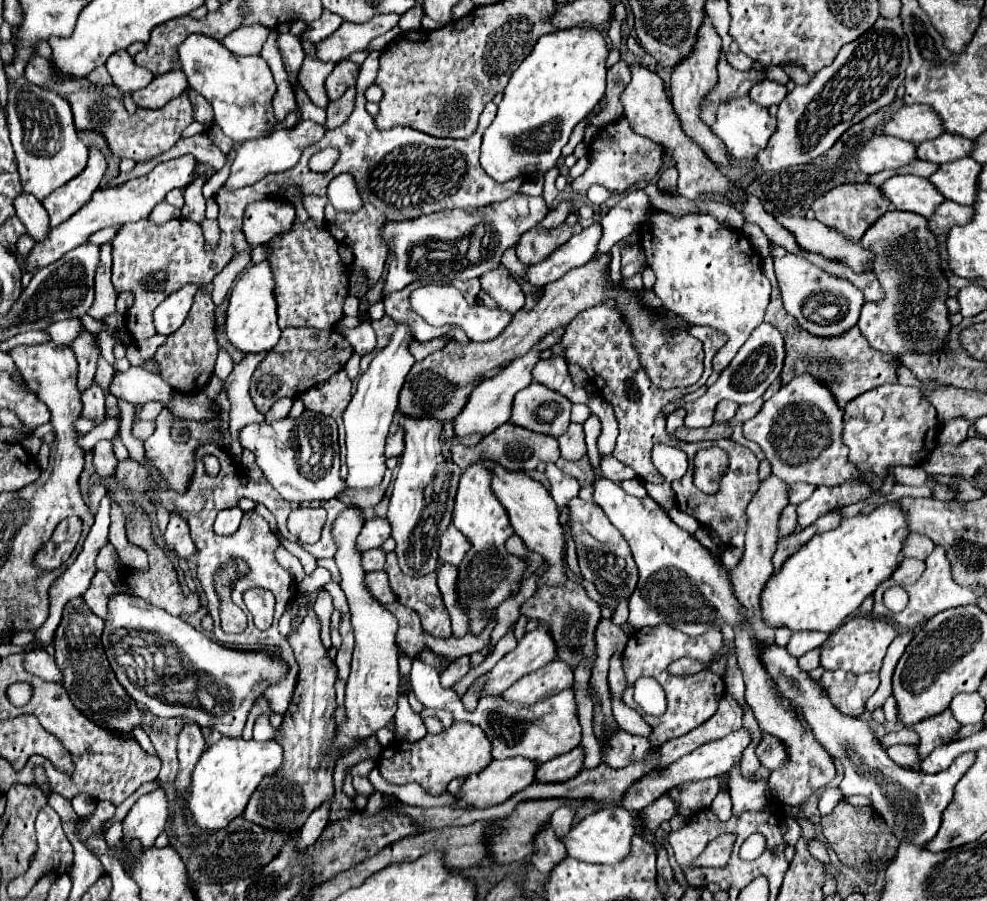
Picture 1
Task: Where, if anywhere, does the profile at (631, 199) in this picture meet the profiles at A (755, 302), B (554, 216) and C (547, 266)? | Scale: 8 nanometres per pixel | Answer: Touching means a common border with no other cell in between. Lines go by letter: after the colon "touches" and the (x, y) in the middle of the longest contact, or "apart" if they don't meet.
A: touches (647, 219)
B: apart
C: touches (600, 236)

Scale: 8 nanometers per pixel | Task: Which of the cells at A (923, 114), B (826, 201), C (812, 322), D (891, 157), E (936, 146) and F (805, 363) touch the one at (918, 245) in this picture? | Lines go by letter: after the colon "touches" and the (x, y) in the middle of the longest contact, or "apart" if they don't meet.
A: apart
B: touches (874, 222)
C: touches (860, 312)
D: apart
E: apart
F: touches (873, 347)

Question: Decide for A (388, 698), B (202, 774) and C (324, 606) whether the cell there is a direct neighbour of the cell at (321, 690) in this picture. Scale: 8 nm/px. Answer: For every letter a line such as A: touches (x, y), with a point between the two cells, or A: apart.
A: touches (330, 742)
B: touches (266, 775)
C: touches (319, 627)

